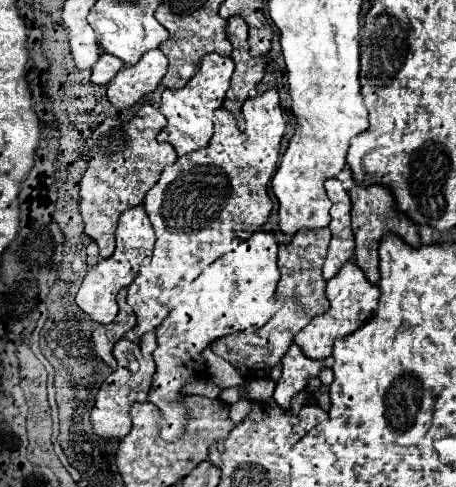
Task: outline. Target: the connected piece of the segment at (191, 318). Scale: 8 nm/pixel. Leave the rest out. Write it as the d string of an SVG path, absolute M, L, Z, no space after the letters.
M254 232L248 240L240 240L240 238L232 238L226 246L226 250L222 252L222 256L212 262L200 276L202 284L198 286L198 290L194 288L172 312L170 316L162 322L162 326L156 328L156 350L154 350L154 362L156 362L156 374L154 374L154 380L152 380L152 394L148 396L150 402L154 402L160 410L162 410L162 416L164 416L164 422L160 426L160 436L168 442L174 442L184 426L186 426L186 408L182 406L180 402L180 390L182 386L188 382L188 380L196 380L198 376L195 374L202 374L206 370L206 364L200 356L200 352L216 338L220 336L226 336L226 334L232 334L232 332L238 332L238 330L256 330L260 326L264 326L272 314L276 310L280 310L282 306L281 302L274 300L274 288L276 288L276 282L280 278L278 274L278 266L276 266L276 238L270 234L270 232Z

